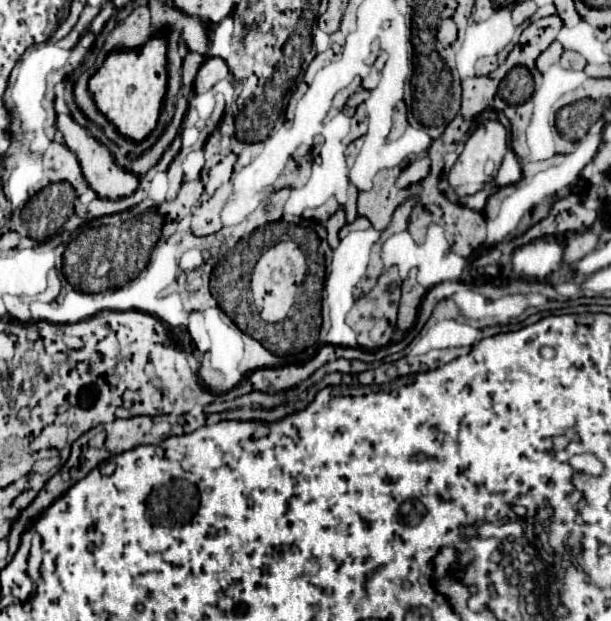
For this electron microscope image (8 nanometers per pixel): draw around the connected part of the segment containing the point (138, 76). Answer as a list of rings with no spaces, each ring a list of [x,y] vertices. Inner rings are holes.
[[[166,31],[156,33],[144,47],[136,51],[112,51],[104,65],[92,75],[90,91],[94,95],[96,107],[116,129],[132,139],[142,141],[154,127],[160,115],[162,99],[166,93],[168,81],[168,59],[166,59]]]

